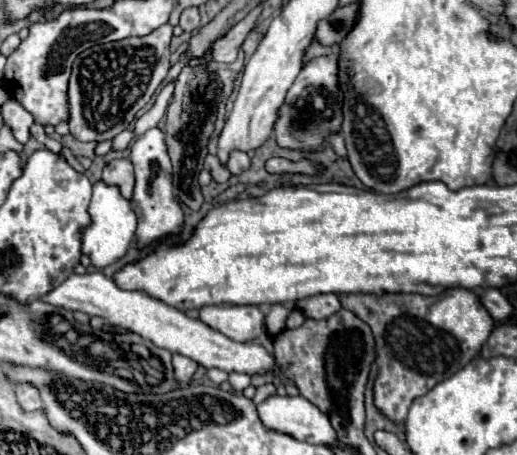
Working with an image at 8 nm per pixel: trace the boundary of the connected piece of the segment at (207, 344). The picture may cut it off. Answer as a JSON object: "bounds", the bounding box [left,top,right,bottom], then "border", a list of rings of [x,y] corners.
{"bounds":[45,272,275,374],"border":[[[89,272],[89,274],[73,274],[63,284],[53,288],[45,298],[45,302],[53,306],[61,306],[67,310],[79,310],[89,316],[101,316],[113,326],[121,326],[125,330],[131,330],[139,334],[145,340],[151,340],[155,346],[165,348],[173,354],[187,356],[195,360],[197,364],[209,368],[221,368],[225,372],[243,372],[243,374],[265,374],[275,368],[275,360],[267,354],[267,350],[255,342],[233,342],[221,332],[211,330],[201,320],[189,318],[181,310],[167,306],[165,302],[143,296],[137,290],[123,290],[119,288],[111,278],[107,278],[103,272]]]}

